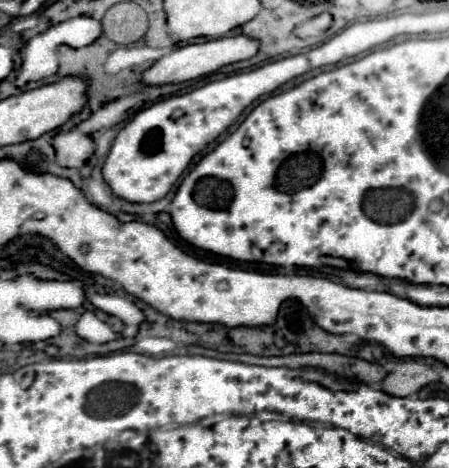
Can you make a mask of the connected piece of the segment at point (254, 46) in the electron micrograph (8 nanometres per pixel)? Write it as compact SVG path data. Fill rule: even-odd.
M235 35L235 37L223 37L223 39L205 41L205 43L185 45L181 49L173 49L171 53L157 59L157 63L143 73L143 81L147 85L165 85L165 83L183 83L189 79L197 79L197 77L213 73L225 65L255 57L259 53L259 45L261 43L257 39L247 37L247 35Z

